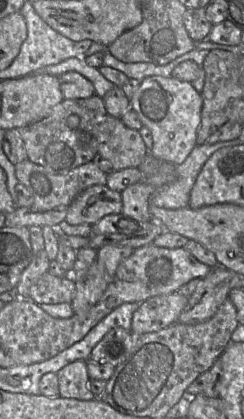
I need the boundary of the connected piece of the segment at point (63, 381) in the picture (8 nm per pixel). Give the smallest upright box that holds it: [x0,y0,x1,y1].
[57,360,95,400]

